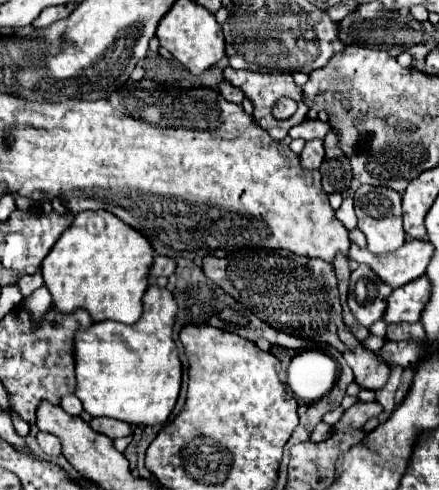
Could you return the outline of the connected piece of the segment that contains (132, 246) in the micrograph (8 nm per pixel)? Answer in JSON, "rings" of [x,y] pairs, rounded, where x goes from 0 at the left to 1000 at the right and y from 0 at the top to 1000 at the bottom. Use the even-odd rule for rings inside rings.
{"rings":[[[189,431],[171,439],[162,463],[121,500],[116,520],[98,529],[93,557],[98,557],[103,586],[121,606],[121,627],[134,639],[157,643],[175,631],[198,631],[207,651],[216,651],[216,659],[253,651],[253,655],[298,663],[326,639],[326,598],[339,586],[339,537],[349,533],[349,520],[353,512],[339,504],[339,492],[321,476],[294,467],[294,459],[285,459],[248,431],[221,431],[221,435]]]}

